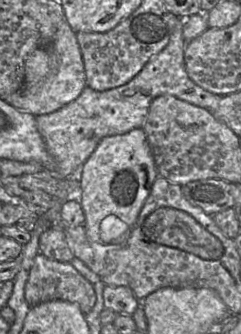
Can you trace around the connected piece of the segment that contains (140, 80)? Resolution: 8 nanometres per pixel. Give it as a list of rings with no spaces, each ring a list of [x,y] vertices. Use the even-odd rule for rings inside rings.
[[[177,19],[167,46],[153,56],[128,83],[105,91],[96,91],[86,85],[79,97],[71,103],[50,114],[35,116],[37,129],[48,153],[55,161],[54,175],[57,178],[72,177],[75,170],[82,167],[103,138],[141,128],[151,101],[160,95],[169,94],[209,111],[214,111],[218,107],[222,96],[198,86],[189,78],[185,69],[184,20]]]

